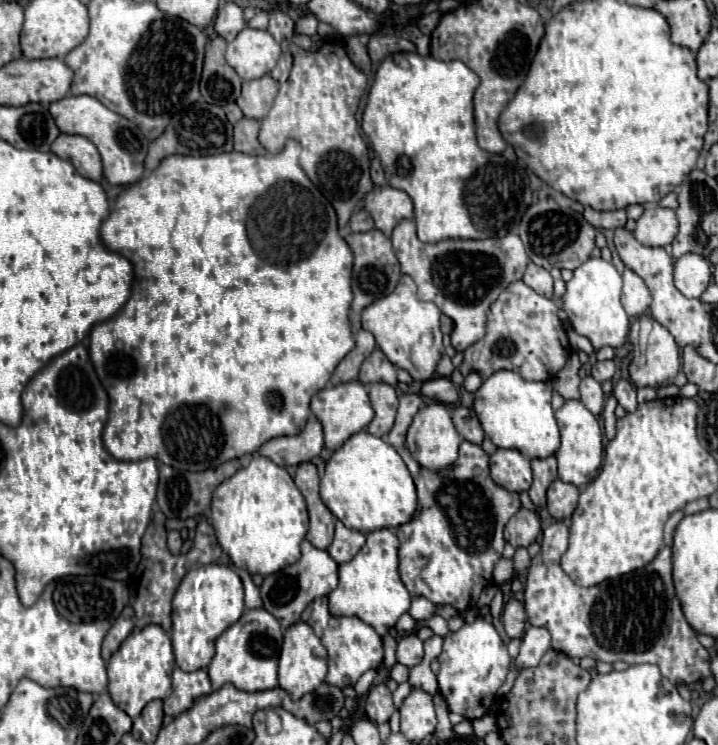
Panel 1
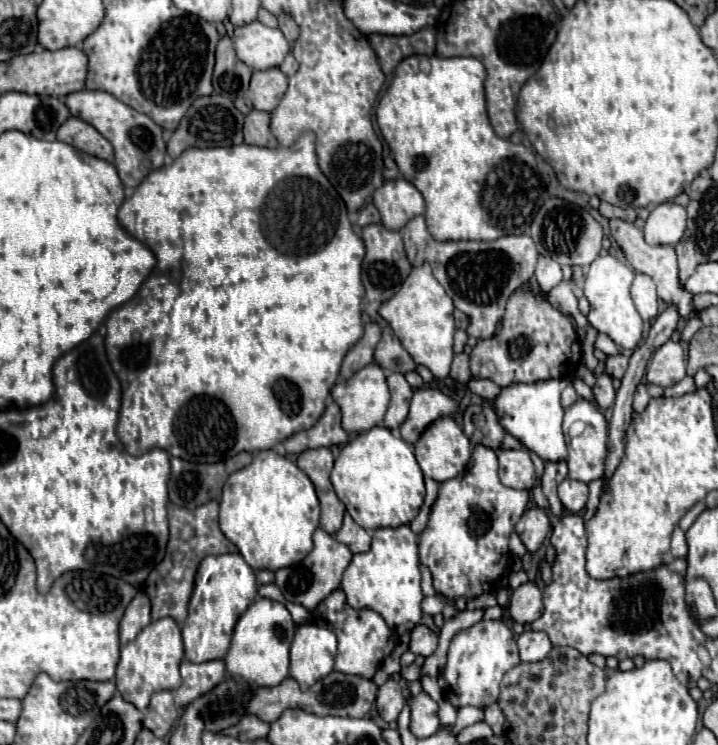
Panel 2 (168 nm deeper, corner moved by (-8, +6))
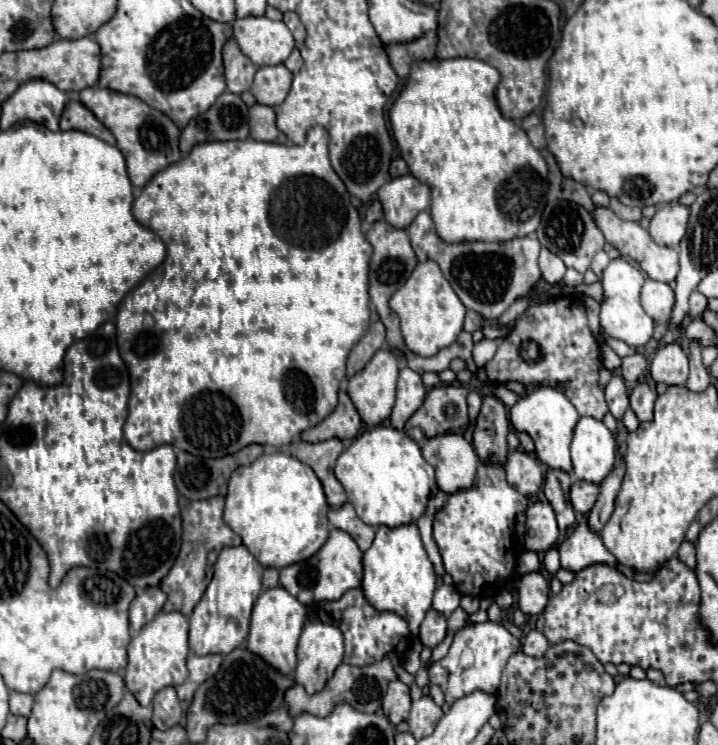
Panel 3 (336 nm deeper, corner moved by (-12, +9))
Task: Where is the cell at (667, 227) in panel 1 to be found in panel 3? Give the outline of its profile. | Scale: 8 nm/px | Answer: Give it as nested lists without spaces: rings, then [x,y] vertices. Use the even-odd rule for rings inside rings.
[[[678,202],[664,204],[650,220],[650,236],[660,246],[678,246],[688,224],[688,206]]]

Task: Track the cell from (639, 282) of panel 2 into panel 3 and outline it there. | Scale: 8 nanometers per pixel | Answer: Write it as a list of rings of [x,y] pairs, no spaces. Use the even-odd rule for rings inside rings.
[[[646,278],[640,292],[640,302],[650,318],[654,318],[656,322],[668,322],[674,306],[674,290],[664,282]]]

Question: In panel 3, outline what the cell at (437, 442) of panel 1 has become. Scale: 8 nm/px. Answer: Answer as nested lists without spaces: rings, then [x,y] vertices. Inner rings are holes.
[[[446,432],[434,436],[422,446],[422,454],[426,462],[434,466],[436,484],[442,492],[452,494],[472,486],[480,458],[462,434]]]

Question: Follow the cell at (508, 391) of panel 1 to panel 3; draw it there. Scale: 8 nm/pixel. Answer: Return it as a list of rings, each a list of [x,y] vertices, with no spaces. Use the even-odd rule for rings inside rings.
[[[540,386],[540,390],[534,390],[526,396],[522,396],[512,408],[510,408],[510,422],[518,432],[526,432],[534,444],[536,444],[536,454],[538,458],[548,464],[550,468],[560,468],[570,472],[570,440],[572,440],[572,430],[578,422],[580,414],[572,406],[572,402],[552,386]]]

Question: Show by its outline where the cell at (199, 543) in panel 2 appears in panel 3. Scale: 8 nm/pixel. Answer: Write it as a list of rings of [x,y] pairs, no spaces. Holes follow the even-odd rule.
[[[214,496],[208,500],[184,500],[180,498],[180,514],[182,514],[182,548],[180,554],[170,568],[168,576],[160,582],[160,588],[166,592],[168,600],[164,604],[164,612],[180,612],[190,616],[198,600],[202,598],[208,582],[210,570],[216,562],[216,556],[224,546],[240,546],[242,540],[236,536],[222,520],[224,498]]]

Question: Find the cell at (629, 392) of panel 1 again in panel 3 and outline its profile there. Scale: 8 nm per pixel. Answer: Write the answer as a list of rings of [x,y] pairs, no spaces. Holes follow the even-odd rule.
[[[640,382],[640,384],[634,386],[634,390],[632,390],[632,394],[630,394],[630,406],[632,406],[632,410],[636,412],[636,416],[638,416],[640,422],[652,420],[656,396],[658,396],[658,394],[656,394],[646,382]]]

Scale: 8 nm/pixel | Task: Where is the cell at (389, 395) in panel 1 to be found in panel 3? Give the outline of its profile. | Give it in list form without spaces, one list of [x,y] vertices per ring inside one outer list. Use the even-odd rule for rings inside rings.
[[[408,366],[402,368],[400,376],[398,376],[396,404],[394,404],[394,410],[392,410],[392,416],[390,416],[392,426],[402,430],[406,420],[420,408],[424,396],[426,396],[426,388],[422,384],[420,374],[410,370]]]

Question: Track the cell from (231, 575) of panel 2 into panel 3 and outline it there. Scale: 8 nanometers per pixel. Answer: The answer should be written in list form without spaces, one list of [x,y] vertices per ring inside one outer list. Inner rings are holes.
[[[246,546],[224,548],[214,564],[214,576],[196,604],[190,620],[190,650],[198,656],[206,654],[228,654],[242,646],[248,636],[250,612],[254,600],[262,592],[262,572],[264,566],[248,552]]]

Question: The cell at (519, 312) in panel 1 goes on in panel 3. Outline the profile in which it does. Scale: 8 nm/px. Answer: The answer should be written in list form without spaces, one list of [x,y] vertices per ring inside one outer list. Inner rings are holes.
[[[560,296],[556,300],[540,302],[536,306],[526,308],[526,312],[520,316],[514,332],[506,340],[500,340],[496,356],[484,366],[484,370],[486,370],[486,378],[494,384],[504,384],[504,382],[514,380],[520,384],[532,382],[532,384],[554,386],[556,382],[564,382],[566,384],[566,396],[574,404],[578,414],[602,420],[608,406],[604,400],[604,392],[598,388],[598,368],[600,368],[598,358],[600,358],[600,350],[598,350],[596,340],[590,334],[582,300],[578,296]]]

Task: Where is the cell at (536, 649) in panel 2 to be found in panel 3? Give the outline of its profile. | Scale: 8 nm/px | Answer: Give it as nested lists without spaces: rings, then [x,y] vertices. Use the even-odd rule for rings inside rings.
[[[530,630],[526,634],[526,638],[522,640],[522,650],[528,654],[528,656],[534,656],[534,658],[542,658],[546,654],[546,650],[550,648],[546,636],[538,630]]]

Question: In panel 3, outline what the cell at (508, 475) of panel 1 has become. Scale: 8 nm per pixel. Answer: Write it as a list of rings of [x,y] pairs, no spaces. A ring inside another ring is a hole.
[[[514,450],[508,454],[504,468],[506,468],[508,484],[512,484],[512,488],[516,488],[524,496],[534,496],[542,486],[544,474],[540,462],[532,454]]]

